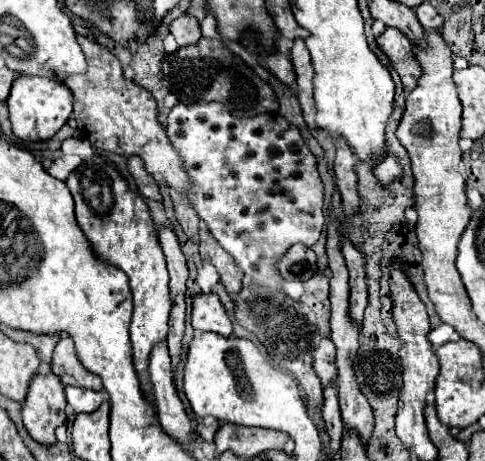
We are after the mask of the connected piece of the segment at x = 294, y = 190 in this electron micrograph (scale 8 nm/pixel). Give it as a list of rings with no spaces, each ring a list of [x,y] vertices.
[[[209,102],[193,106],[177,104],[167,116],[167,136],[181,156],[191,182],[187,198],[209,232],[259,286],[281,290],[283,278],[275,274],[275,260],[297,242],[313,246],[319,240],[325,222],[323,182],[317,172],[317,160],[305,146],[297,128],[279,114],[233,118],[221,102]]]

